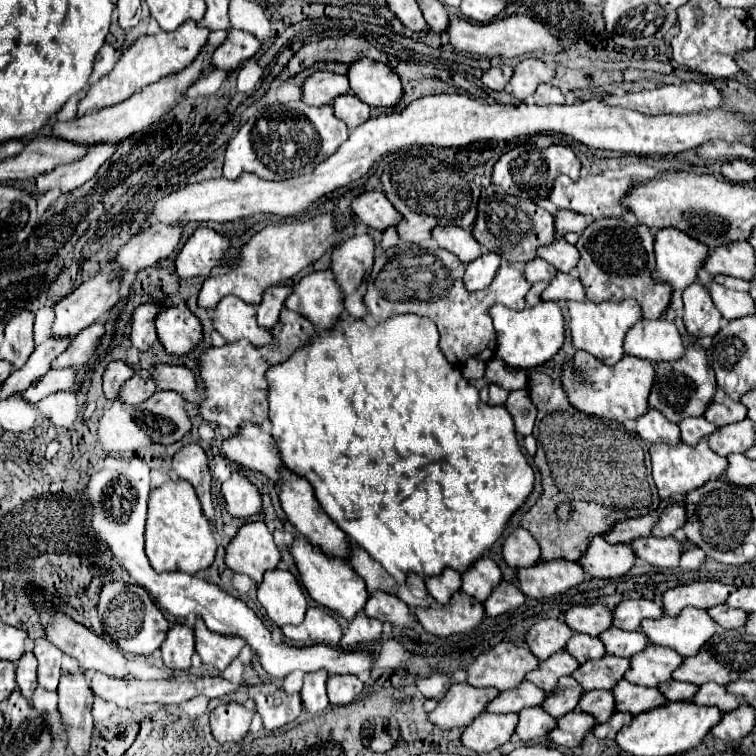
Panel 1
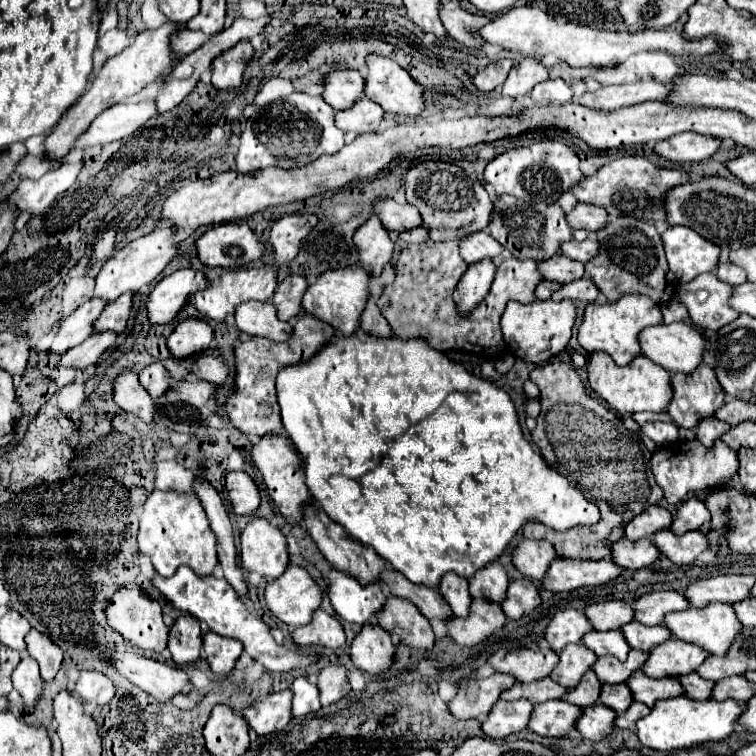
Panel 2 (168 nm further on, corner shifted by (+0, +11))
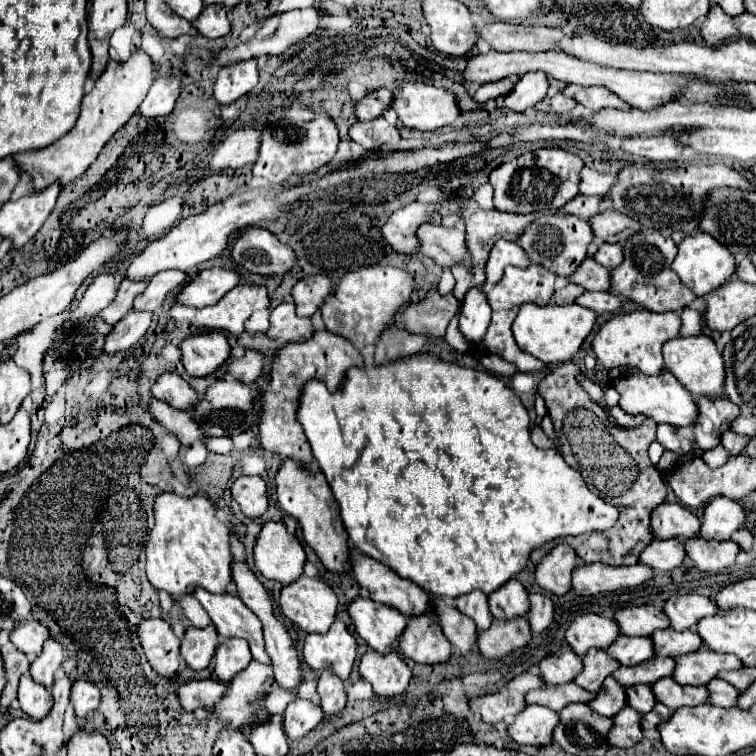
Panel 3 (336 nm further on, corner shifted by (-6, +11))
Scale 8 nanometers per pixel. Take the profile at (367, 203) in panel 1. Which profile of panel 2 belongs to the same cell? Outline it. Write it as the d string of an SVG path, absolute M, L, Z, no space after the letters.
M383 199L377 203L375 213L381 217L383 225L389 231L395 233L403 233L415 227L421 227L421 215L417 209L413 209L411 205L399 205L393 199Z

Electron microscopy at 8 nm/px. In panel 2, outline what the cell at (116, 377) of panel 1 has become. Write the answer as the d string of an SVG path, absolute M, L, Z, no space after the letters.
M125 371L117 377L115 385L115 403L125 409L127 413L137 415L145 423L153 423L157 417L155 399L145 391L145 387L139 383L137 373Z

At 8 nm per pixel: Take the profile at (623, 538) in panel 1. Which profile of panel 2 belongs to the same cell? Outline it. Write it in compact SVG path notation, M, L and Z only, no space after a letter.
M649 505L641 515L637 515L627 527L625 527L625 539L637 541L643 537L649 537L661 529L669 529L673 523L671 511L667 511L661 505Z

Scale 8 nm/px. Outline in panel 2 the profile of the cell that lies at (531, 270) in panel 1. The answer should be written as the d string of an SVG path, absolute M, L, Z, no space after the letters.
M557 255L549 261L539 263L539 269L547 281L557 281L557 283L571 283L575 279L585 277L585 263L581 261L571 261L565 255Z

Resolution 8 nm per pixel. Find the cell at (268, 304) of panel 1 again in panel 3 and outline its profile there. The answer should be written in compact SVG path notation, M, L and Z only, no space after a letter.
M307 275L297 281L291 289L291 297L295 299L299 317L311 317L331 291L333 283L329 277L323 275Z

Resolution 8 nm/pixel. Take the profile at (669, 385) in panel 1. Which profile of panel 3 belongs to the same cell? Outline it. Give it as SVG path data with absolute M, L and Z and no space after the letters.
M695 397L695 405L699 409L693 427L695 441L703 451L707 451L717 447L721 431L725 431L739 415L739 407L727 401L727 397L719 397L719 401L715 401L715 397Z

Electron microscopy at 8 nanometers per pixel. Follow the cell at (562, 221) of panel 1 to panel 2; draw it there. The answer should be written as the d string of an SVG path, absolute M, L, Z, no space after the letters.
M577 203L577 207L567 215L567 221L573 229L585 229L589 233L597 233L607 225L607 211L597 205Z

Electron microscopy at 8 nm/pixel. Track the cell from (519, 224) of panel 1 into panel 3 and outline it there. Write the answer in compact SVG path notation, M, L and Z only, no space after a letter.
M547 211L547 213L537 213L533 225L527 225L527 229L519 235L517 243L533 263L547 267L559 277L569 277L577 269L577 265L587 257L587 245L591 243L591 239L593 233L587 221L575 215Z

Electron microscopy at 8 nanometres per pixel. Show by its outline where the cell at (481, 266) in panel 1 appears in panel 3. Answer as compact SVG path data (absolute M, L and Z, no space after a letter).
M485 285L483 289L475 289L475 287L469 289L459 313L461 333L469 343L477 343L485 335L489 321L491 321L491 305L485 293Z

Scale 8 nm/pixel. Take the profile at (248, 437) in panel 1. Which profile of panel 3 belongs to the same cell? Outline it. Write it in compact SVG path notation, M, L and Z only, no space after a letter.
M283 459L275 477L277 483L277 501L279 507L295 517L301 525L305 543L321 557L323 565L331 571L343 573L349 571L349 549L347 549L347 531L339 517L339 505L335 503L331 489L321 471L311 471L293 459Z

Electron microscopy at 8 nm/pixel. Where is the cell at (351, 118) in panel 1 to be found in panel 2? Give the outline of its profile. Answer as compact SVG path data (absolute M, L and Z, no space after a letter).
M361 97L361 101L357 101L357 105L353 105L353 109L349 111L341 111L335 115L335 125L343 131L343 133L371 133L377 131L379 125L383 121L383 109L369 101L367 97Z

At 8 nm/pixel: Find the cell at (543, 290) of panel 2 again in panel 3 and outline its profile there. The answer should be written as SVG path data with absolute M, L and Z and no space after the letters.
M565 285L565 287L559 287L555 289L555 295L553 295L553 303L555 305L567 305L567 303L573 303L575 297L579 297L585 289L579 287L579 285Z

